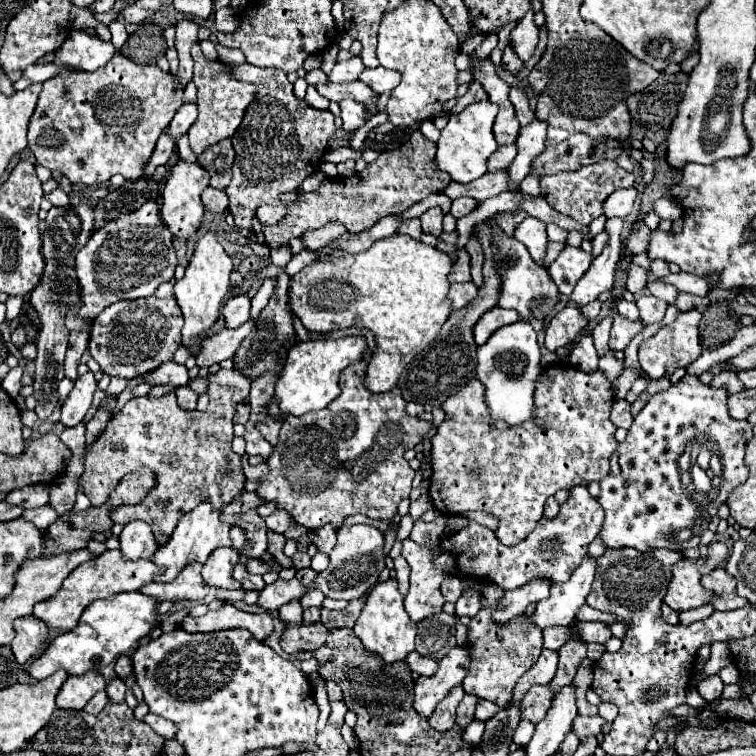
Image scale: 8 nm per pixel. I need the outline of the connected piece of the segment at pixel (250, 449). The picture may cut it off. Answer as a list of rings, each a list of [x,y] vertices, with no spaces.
[[[258,429],[246,431],[246,433],[244,433],[244,439],[246,439],[246,453],[248,453],[248,455],[260,455],[260,457],[264,457],[264,459],[270,457],[272,445],[262,437],[262,433],[260,433]]]

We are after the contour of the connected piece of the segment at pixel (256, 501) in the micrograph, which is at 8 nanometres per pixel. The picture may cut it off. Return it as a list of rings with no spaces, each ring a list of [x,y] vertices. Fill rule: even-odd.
[[[242,493],[242,513],[250,511],[250,509],[256,509],[260,505],[262,505],[262,501],[256,493]]]

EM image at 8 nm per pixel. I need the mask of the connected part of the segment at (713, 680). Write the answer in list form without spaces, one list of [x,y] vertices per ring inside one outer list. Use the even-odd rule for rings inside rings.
[[[712,675],[712,677],[704,679],[696,689],[698,689],[700,697],[710,703],[710,701],[714,701],[714,699],[718,699],[722,695],[722,687],[724,687],[722,679],[718,675]]]

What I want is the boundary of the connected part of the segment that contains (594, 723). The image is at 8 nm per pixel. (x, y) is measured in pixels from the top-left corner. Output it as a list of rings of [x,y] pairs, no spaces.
[[[578,715],[573,721],[572,730],[577,737],[584,739],[588,735],[598,735],[602,731],[604,723],[606,721],[600,715],[596,715],[596,717]]]

